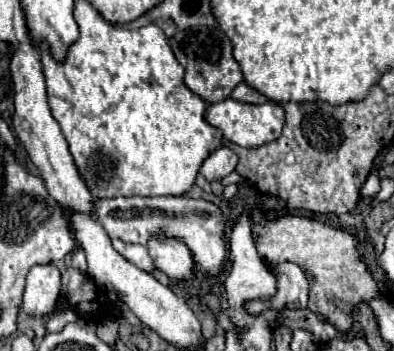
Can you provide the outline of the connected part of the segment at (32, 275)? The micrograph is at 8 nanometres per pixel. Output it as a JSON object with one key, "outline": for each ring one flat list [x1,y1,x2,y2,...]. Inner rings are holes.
{"outline":[[34,265,26,277,22,309,36,317,52,313,60,297,60,287,60,269,56,265]]}

